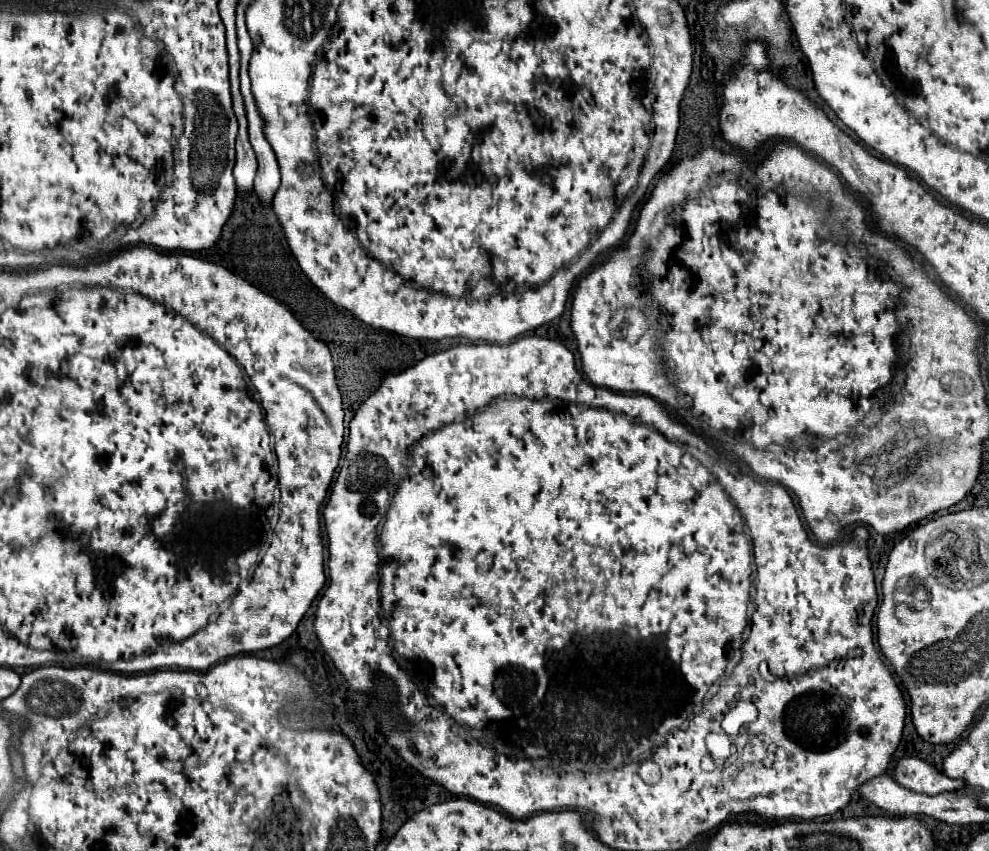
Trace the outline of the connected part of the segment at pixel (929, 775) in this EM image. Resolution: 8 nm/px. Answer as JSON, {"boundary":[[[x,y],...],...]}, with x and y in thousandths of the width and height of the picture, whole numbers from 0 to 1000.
{"boundary":[[[927,890],[909,892],[905,901],[905,915],[915,927],[935,934],[949,934],[956,929],[968,929],[976,925],[972,915],[962,915]]]}

